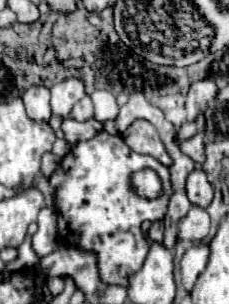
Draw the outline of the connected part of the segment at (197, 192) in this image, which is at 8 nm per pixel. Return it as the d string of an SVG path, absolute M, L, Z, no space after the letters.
M195 169L187 177L187 195L189 195L189 201L199 207L207 207L213 201L213 187L207 181L205 171Z

